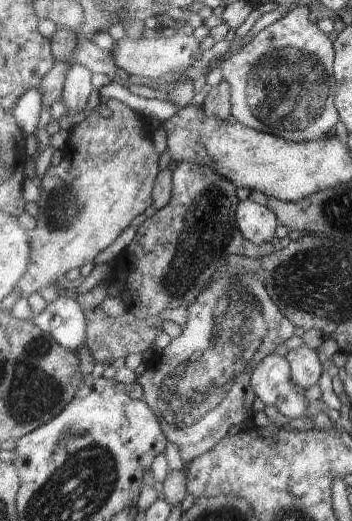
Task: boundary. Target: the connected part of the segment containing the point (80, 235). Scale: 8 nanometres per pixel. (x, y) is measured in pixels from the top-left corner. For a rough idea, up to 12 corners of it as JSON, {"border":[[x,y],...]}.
{"border":[[117,99],[40,187],[27,299],[153,206],[151,121]]}

